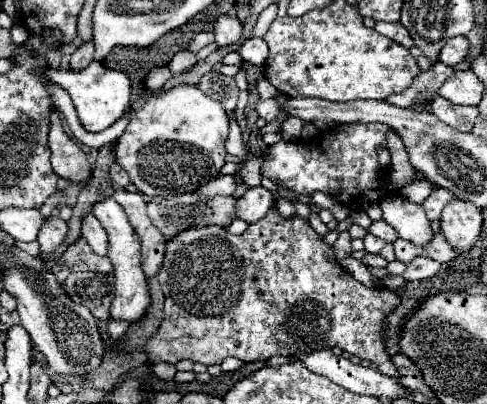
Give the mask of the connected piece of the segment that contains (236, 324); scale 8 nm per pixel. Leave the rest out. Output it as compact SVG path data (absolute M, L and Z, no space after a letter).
M275 208L269 210L269 214L265 214L265 218L261 218L255 224L249 224L249 228L241 234L241 236L233 236L229 234L223 226L217 224L209 224L209 226L195 226L195 228L187 228L181 234L175 234L169 242L167 242L167 254L165 254L165 262L161 272L157 274L157 280L163 288L165 294L165 310L163 310L163 322L159 326L159 332L147 342L145 352L149 356L151 364L157 362L171 362L177 364L179 360L187 358L193 362L201 362L205 366L209 364L221 364L225 358L235 356L243 362L257 362L257 360L267 360L271 356L293 356L295 352L313 352L313 350L323 350L323 348L333 348L339 346L341 350L347 350L349 354L361 358L361 360L369 360L373 364L377 364L379 372L383 372L385 376L395 376L397 370L393 368L393 362L389 358L389 354L383 348L383 318L399 304L399 296L393 290L387 288L367 288L361 282L357 282L349 272L345 272L339 264L331 264L327 260L327 250L331 246L323 242L323 238L309 226L307 220L295 216L295 218L281 218L279 212Z

